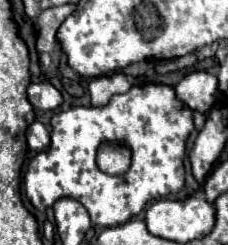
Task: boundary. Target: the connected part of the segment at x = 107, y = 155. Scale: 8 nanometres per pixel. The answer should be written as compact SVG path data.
M103 145L99 149L97 163L99 163L99 169L105 173L111 173L111 175L123 173L129 167L129 151L115 145Z

